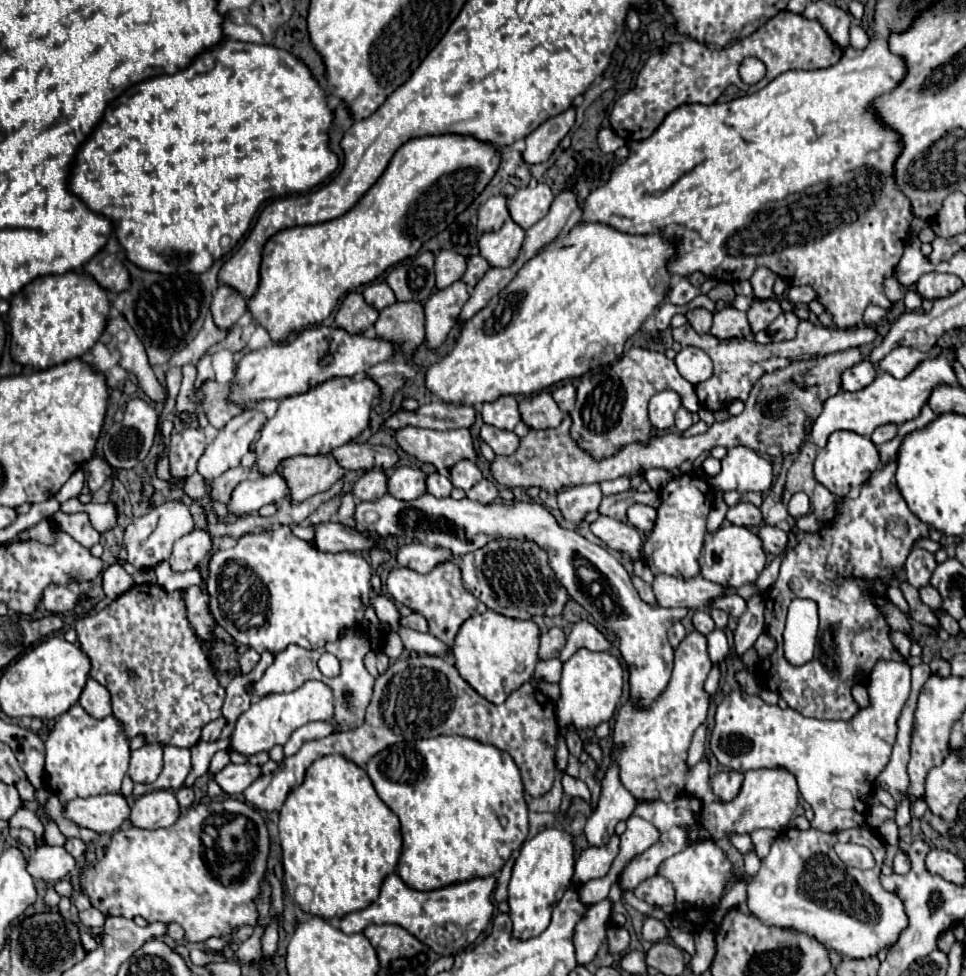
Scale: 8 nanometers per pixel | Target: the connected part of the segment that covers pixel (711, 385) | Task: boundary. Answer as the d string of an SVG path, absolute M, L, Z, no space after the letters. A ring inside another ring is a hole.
M802 319L798 323L798 333L794 339L790 341L780 341L780 343L770 343L770 345L758 345L756 341L748 341L748 339L718 339L710 333L706 335L698 335L688 323L672 329L674 341L678 341L682 347L694 345L698 349L702 349L714 363L714 373L708 381L698 383L696 385L696 395L700 405L710 411L718 411L724 407L728 407L732 401L740 399L746 401L750 389L754 387L754 383L764 375L764 373L772 373L776 369L784 369L786 365L794 363L794 361L802 361L802 359L814 359L814 357L822 357L834 351L844 351L850 347L860 347L866 343L872 343L876 337L876 331L872 327L860 325L854 329L838 329L838 327L822 327L822 325L814 325L806 319Z

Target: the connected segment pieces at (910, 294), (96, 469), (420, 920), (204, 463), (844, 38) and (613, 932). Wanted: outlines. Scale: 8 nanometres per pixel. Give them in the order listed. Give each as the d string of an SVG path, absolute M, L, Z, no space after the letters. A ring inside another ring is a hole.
M909 290L903 300L907 311L915 311L921 307L923 299L916 291Z
M90 459L84 465L84 469L88 473L88 487L90 487L90 491L98 491L104 485L104 481L108 479L108 475L110 475L110 467L102 459Z
M392 873L386 877L378 899L370 903L366 909L342 917L340 929L344 933L362 933L372 923L374 925L396 923L408 929L416 939L432 947L436 953L456 955L488 927L494 911L492 905L494 885L496 885L494 877L484 877L484 879L452 883L434 891L414 891L396 873Z
M254 405L252 409L248 407L244 413L236 415L224 429L218 431L216 439L206 447L206 451L198 459L196 471L206 481L212 481L224 471L238 467L242 455L256 441L256 435L264 421L264 413L258 405Z
M812 1L802 11L802 17L816 19L826 33L832 37L834 43L838 43L842 49L848 47L848 27L850 27L850 13L830 5L826 1Z
M612 923L606 925L606 939L608 939L608 953L614 955L614 953L624 953L630 945L630 935L626 929L622 927L616 927Z

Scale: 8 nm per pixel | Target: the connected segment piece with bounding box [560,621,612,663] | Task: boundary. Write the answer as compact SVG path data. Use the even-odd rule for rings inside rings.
M580 621L574 625L566 647L560 653L560 661L568 661L578 649L590 649L590 651L608 651L612 645L606 641L606 637L588 621Z

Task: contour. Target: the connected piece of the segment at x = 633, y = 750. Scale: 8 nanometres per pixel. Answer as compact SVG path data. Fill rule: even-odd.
M696 631L686 635L674 655L676 661L672 679L650 709L636 709L634 701L620 707L614 729L614 741L622 745L618 751L620 781L640 803L670 803L680 789L686 789L686 793L698 797L702 803L724 803L710 789L710 761L700 759L692 769L686 763L692 735L706 721L708 713L708 693L704 691L704 681L712 669L712 663L708 659L704 635Z

